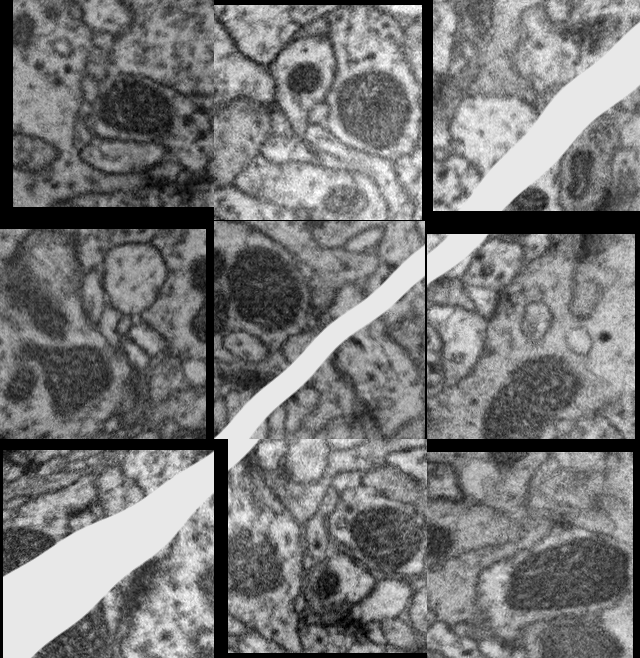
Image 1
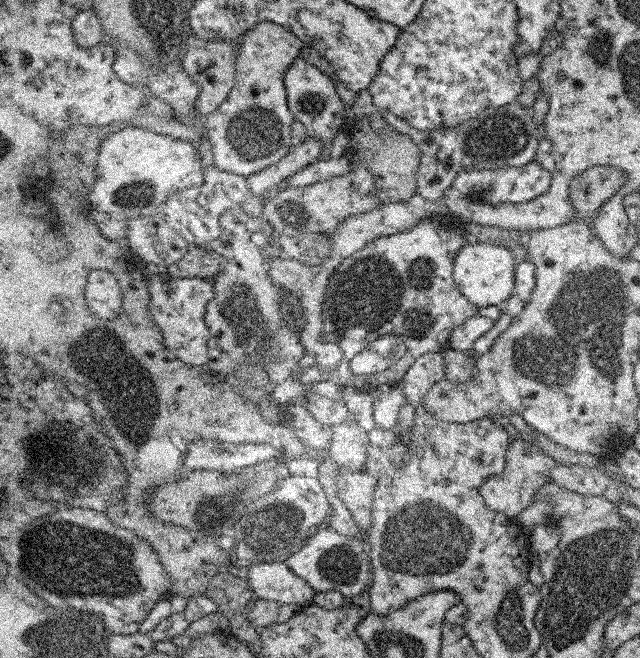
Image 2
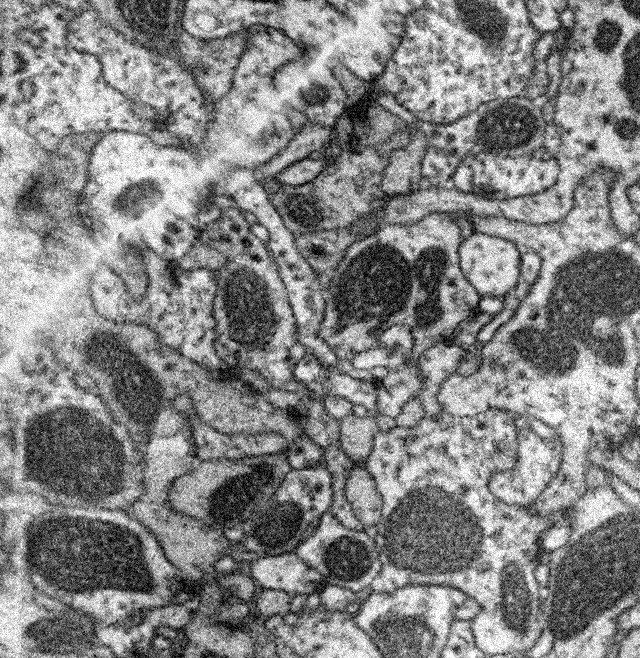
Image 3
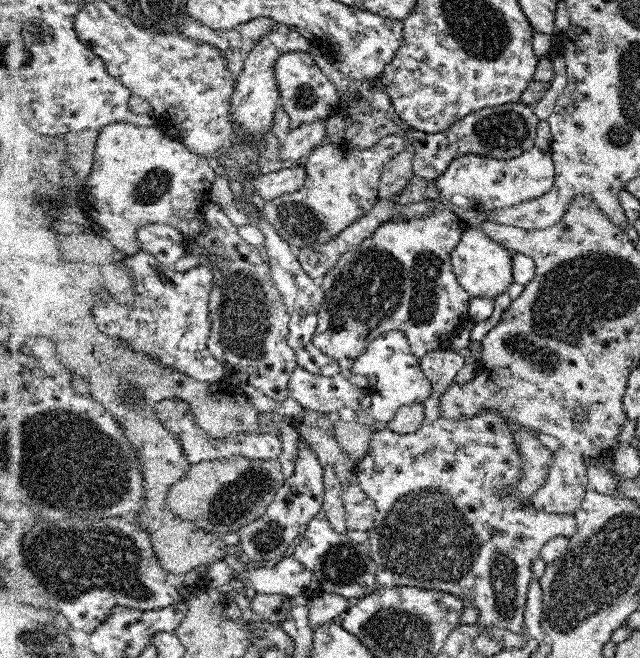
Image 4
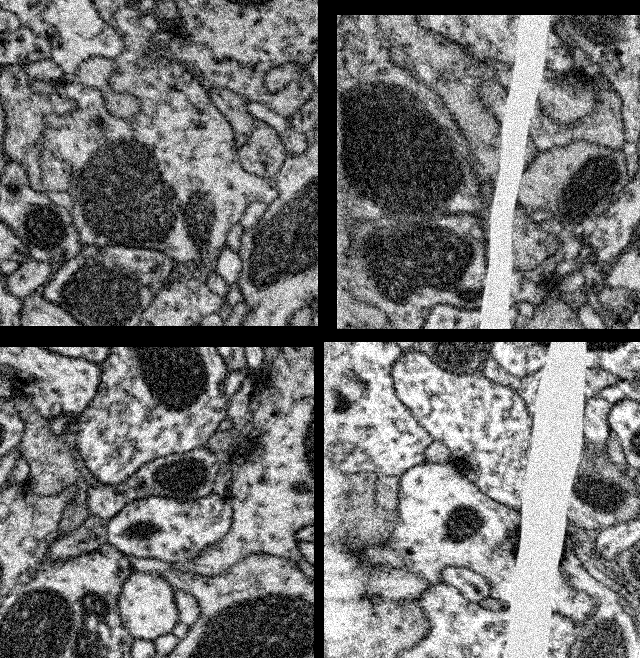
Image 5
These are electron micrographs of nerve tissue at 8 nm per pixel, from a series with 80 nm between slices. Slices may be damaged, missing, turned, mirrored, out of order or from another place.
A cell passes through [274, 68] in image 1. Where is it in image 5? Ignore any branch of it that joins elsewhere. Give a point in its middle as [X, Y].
[639, 427]

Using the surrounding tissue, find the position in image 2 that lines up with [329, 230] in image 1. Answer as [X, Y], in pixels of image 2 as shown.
[305, 242]

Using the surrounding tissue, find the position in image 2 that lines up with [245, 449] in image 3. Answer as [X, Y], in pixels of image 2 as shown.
[239, 455]

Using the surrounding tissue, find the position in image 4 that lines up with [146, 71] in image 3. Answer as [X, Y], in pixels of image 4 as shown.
[152, 65]

